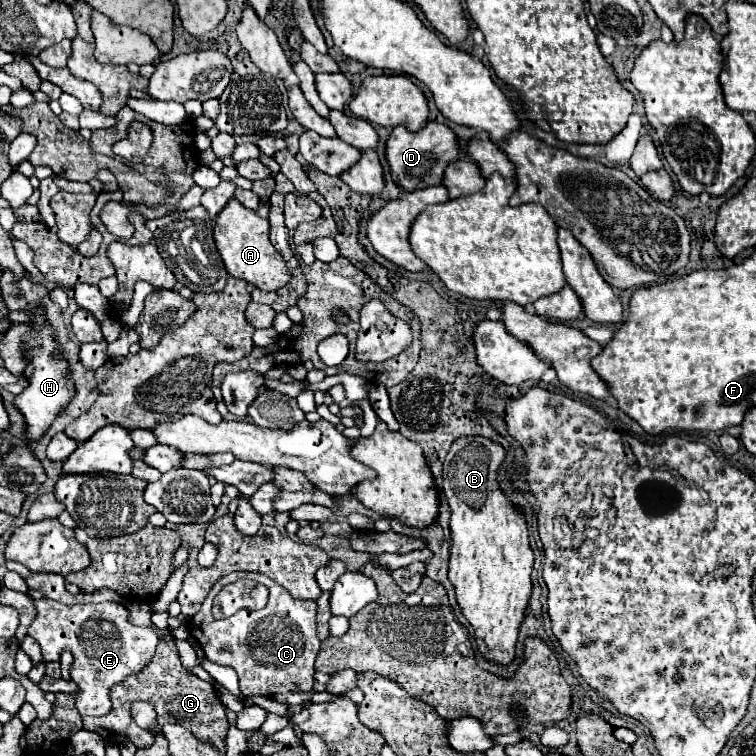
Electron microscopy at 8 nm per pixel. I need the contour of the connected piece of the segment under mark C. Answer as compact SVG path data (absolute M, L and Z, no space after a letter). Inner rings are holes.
M231 572L223 576L205 598L201 610L187 622L191 636L201 644L205 656L213 664L231 666L239 674L239 690L243 696L273 696L279 692L311 692L313 688L313 662L319 652L321 640L315 628L315 600L299 600L291 596L275 580L257 572ZM249 576L269 588L269 602L261 610L241 610L227 620L215 620L211 602L223 584Z

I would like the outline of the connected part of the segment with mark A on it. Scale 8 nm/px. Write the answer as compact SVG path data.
M229 200L223 212L215 218L215 244L223 258L227 272L235 278L241 278L259 290L279 290L281 286L289 284L291 272L283 262L281 254L269 242L269 222L259 218L255 210L241 206L237 200Z

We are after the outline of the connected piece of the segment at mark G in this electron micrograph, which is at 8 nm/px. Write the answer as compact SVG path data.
M171 636L167 640L159 640L157 652L151 658L151 662L139 674L129 676L129 680L125 680L125 684L117 684L117 688L113 688L113 692L109 696L111 696L111 704L113 704L109 714L105 714L101 718L83 718L83 728L103 736L103 740L107 744L121 744L121 740L123 740L121 736L125 736L127 740L133 736L133 720L129 718L129 706L135 700L149 702L157 712L157 722L181 724L183 728L195 732L197 738L209 740L215 746L223 744L223 738L229 730L225 706L221 704L217 692L213 690L213 686L209 682L193 676L191 672L187 672L181 666L181 660L179 660L179 654L177 654L177 648L175 648L175 642Z

